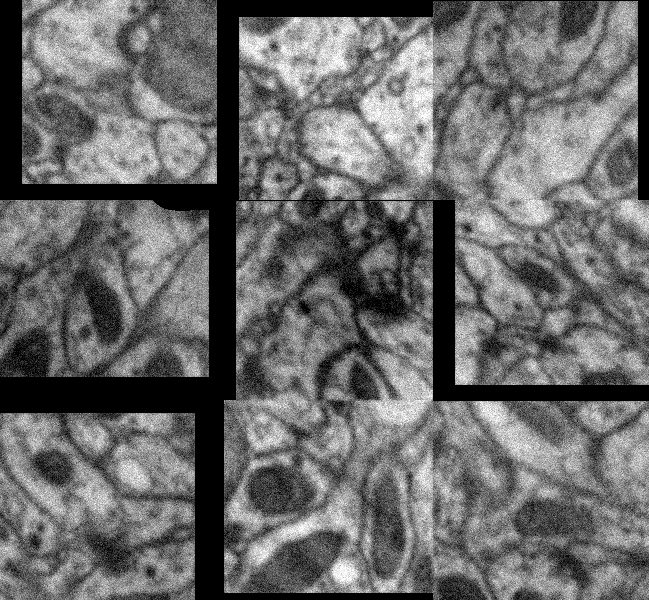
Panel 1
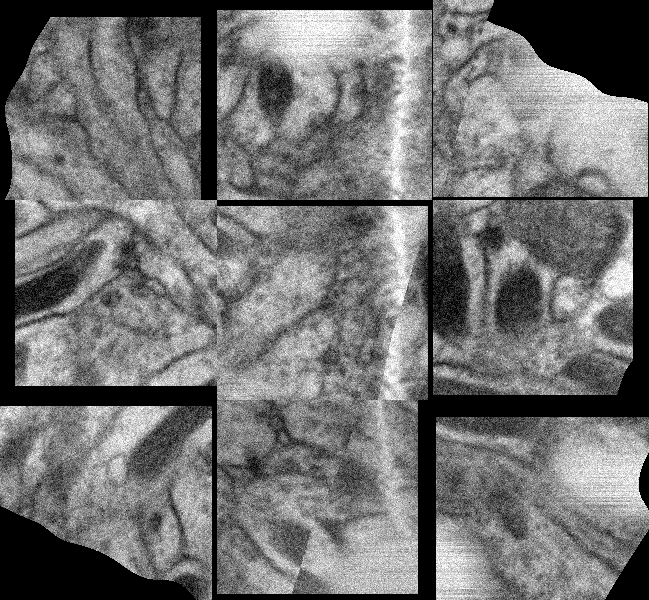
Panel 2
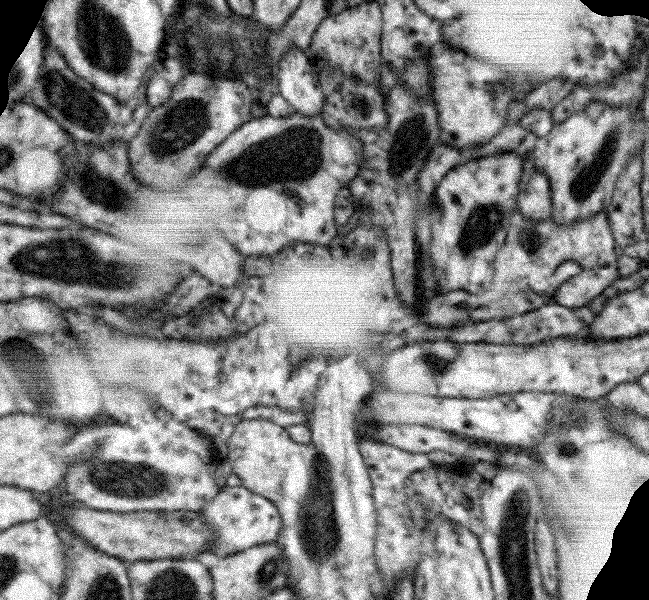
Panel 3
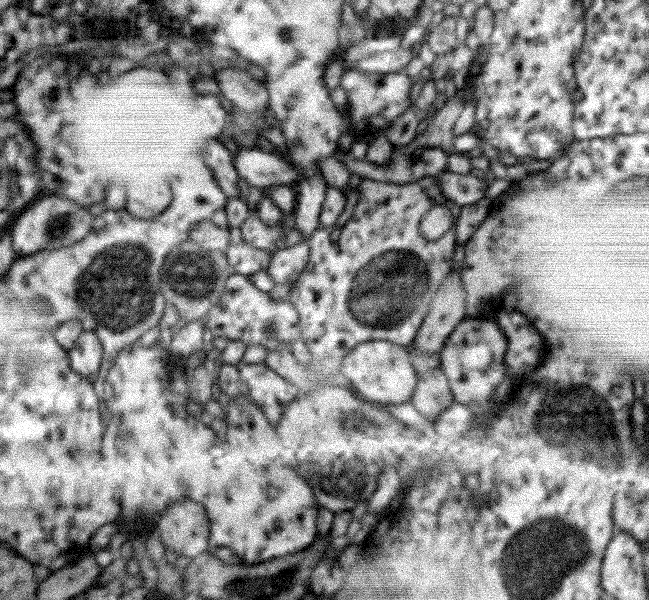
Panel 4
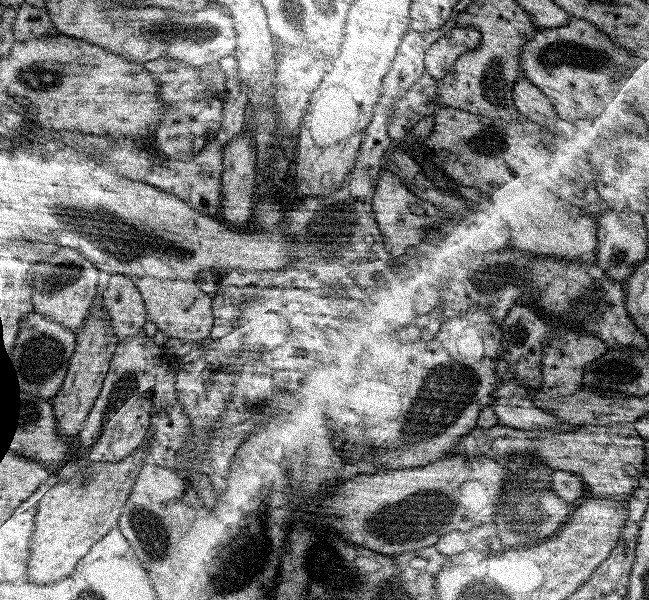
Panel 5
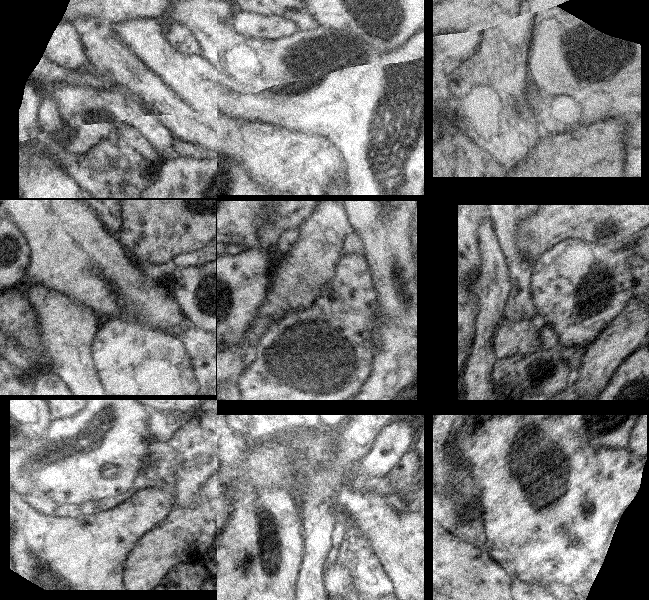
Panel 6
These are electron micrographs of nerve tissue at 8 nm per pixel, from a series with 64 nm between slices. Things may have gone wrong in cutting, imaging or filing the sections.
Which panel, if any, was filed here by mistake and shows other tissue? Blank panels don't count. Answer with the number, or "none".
4

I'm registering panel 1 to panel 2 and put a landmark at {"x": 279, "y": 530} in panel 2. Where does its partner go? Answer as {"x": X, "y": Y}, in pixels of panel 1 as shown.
{"x": 565, "y": 46}

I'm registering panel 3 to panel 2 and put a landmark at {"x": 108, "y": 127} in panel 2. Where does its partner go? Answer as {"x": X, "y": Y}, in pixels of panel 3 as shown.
{"x": 608, "y": 359}

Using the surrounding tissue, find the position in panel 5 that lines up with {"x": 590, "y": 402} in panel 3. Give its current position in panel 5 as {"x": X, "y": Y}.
{"x": 342, "y": 7}

